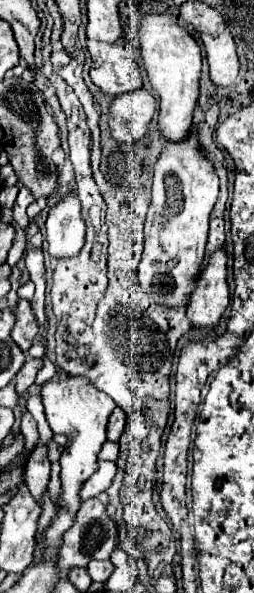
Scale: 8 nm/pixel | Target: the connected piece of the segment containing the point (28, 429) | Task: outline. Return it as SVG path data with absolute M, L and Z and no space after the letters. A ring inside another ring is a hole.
M29 411L23 413L23 417L21 417L21 427L19 427L19 429L21 429L21 433L25 435L25 449L33 451L35 445L37 445L39 435L37 435L37 423L35 423L35 419L29 415Z

